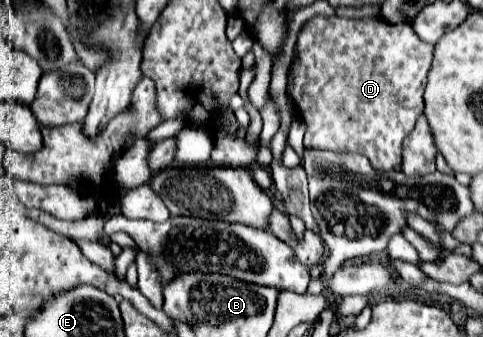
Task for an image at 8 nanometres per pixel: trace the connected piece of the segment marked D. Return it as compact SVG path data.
M324 18L308 20L298 32L294 60L288 68L288 96L296 108L296 118L306 124L304 148L358 152L370 160L374 170L398 170L402 164L402 140L412 132L416 118L424 110L424 86L432 68L432 46L424 44L410 24L390 24L382 18Z

